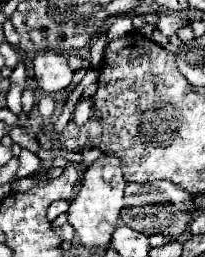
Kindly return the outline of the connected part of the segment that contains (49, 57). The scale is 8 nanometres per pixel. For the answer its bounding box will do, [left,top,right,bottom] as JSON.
[34,52,74,92]

